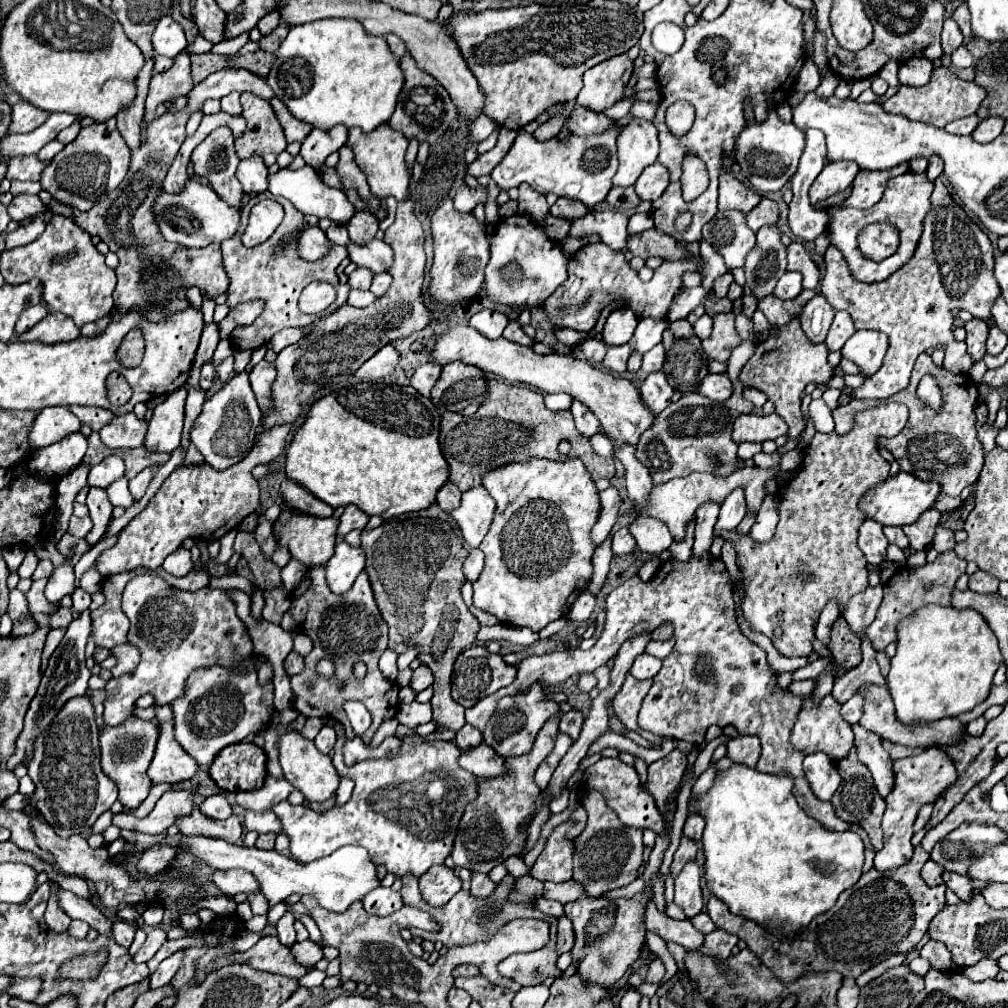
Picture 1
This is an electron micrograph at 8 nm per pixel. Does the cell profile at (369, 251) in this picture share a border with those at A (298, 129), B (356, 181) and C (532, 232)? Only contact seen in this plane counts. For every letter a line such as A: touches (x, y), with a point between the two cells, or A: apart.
A: apart
B: apart
C: apart

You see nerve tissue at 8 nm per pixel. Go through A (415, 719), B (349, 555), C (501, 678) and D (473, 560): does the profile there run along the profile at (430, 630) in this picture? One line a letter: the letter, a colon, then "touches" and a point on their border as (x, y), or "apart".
A: touches (432, 710)
B: touches (365, 556)
C: touches (451, 675)
D: touches (462, 566)

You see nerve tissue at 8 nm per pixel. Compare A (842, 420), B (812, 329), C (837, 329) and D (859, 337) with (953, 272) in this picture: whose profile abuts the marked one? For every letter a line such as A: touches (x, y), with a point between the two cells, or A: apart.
A: touches (867, 398)
B: touches (826, 301)
C: touches (850, 315)
D: touches (885, 351)

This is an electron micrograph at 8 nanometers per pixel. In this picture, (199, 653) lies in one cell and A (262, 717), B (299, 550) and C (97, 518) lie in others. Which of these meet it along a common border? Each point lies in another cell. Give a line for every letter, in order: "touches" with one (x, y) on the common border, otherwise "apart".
A: touches (198, 668)
B: apart
C: apart

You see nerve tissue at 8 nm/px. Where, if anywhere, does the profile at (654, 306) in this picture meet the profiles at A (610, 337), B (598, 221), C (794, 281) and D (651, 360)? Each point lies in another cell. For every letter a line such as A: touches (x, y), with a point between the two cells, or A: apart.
A: touches (633, 311)
B: touches (612, 248)
C: apart
D: apart

